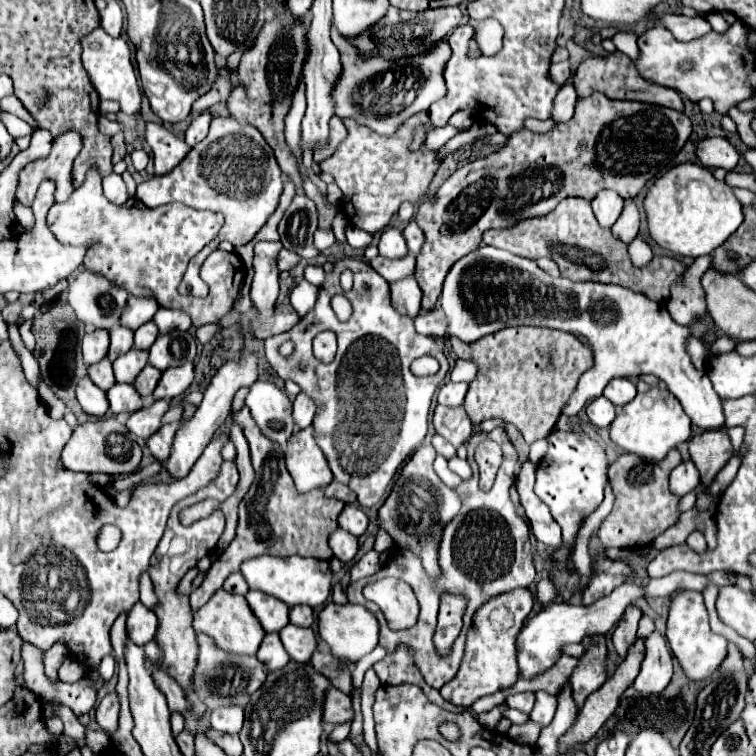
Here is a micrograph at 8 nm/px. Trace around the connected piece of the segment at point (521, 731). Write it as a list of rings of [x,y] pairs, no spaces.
[[[528,720],[524,724],[512,724],[512,728],[508,730],[508,736],[520,744],[526,744],[526,746],[536,746],[538,742],[538,736],[540,736],[540,724],[534,722],[534,720]]]

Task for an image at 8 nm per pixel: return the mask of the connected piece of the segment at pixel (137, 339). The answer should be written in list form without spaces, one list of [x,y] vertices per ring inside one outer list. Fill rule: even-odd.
[[[146,322],[144,326],[140,326],[140,328],[134,332],[134,346],[148,350],[148,348],[154,344],[156,336],[158,336],[156,324],[154,324],[154,322]]]

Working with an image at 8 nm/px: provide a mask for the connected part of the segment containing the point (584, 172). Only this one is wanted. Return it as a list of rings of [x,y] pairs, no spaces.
[[[592,94],[584,100],[578,100],[574,118],[558,124],[552,132],[534,134],[530,130],[520,130],[510,136],[508,144],[502,150],[460,166],[440,186],[436,198],[420,204],[414,216],[414,220],[426,234],[426,242],[420,254],[416,256],[416,272],[414,272],[414,278],[418,280],[424,292],[422,310],[432,310],[436,306],[442,282],[450,266],[480,246],[482,232],[490,228],[508,228],[514,222],[530,216],[544,216],[552,208],[556,208],[560,200],[568,196],[580,196],[592,200],[598,190],[610,188],[616,190],[622,198],[634,198],[646,186],[646,182],[650,182],[654,174],[658,174],[658,170],[670,164],[670,160],[686,144],[690,132],[692,124],[684,112],[656,104],[610,100],[604,94]]]

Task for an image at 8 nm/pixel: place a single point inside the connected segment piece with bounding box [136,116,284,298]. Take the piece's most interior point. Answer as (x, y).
(233, 171)

